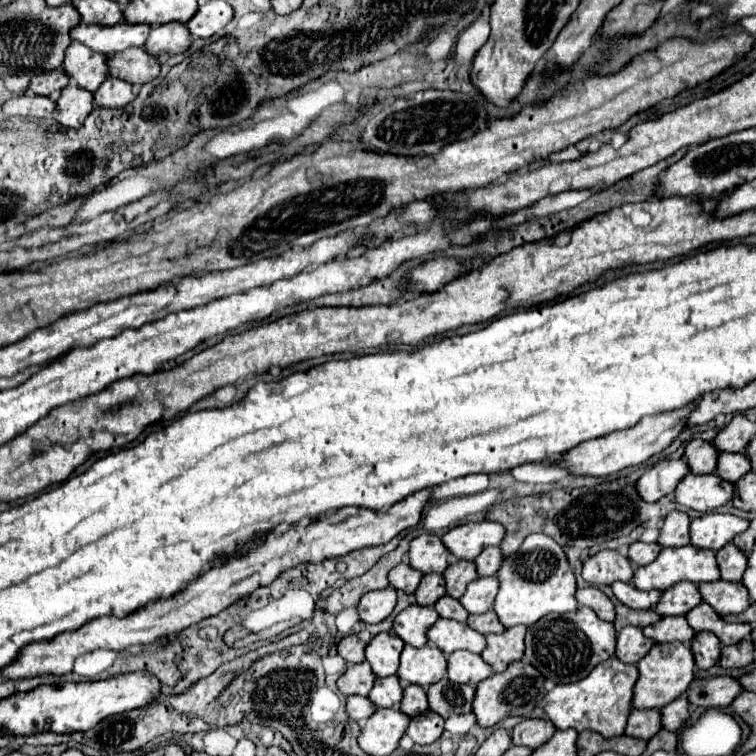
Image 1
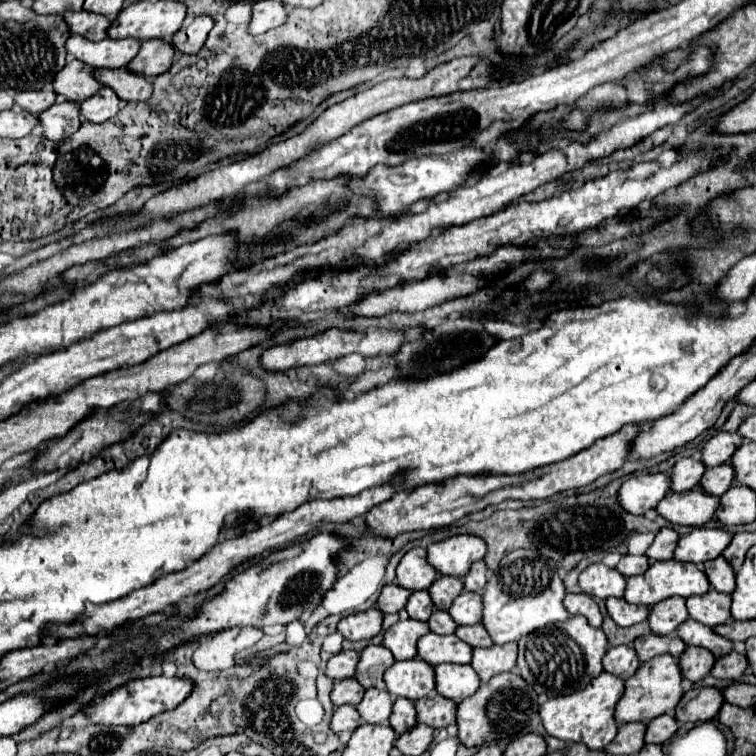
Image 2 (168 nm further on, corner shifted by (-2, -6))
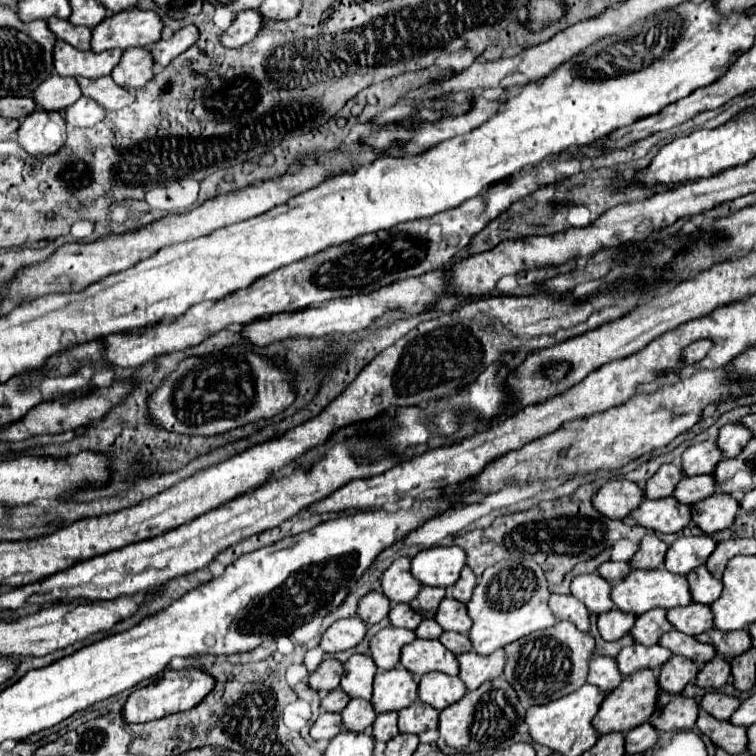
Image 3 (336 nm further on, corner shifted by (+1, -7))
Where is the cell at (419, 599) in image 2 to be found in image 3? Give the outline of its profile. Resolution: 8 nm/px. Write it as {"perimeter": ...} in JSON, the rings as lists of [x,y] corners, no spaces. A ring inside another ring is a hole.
{"perimeter":[[[397,603],[393,605],[393,611],[389,615],[391,623],[397,627],[407,627],[407,629],[417,629],[417,625],[421,623],[421,615],[417,611],[411,609],[411,605],[407,603]]]}

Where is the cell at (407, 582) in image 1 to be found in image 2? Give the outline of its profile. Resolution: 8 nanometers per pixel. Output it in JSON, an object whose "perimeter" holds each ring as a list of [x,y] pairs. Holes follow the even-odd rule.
{"perimeter":[[[386,584],[382,588],[382,592],[380,592],[380,596],[378,596],[376,608],[380,612],[384,612],[384,614],[396,614],[396,612],[400,612],[406,606],[408,596],[410,596],[408,590],[400,588],[396,584]]]}

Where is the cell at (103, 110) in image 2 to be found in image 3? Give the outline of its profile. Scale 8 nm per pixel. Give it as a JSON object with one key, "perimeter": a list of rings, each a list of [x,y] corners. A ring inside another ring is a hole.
{"perimeter":[[[81,97],[75,105],[71,105],[63,111],[63,117],[65,117],[67,125],[71,125],[71,127],[93,127],[99,121],[103,121],[105,109],[99,107],[99,103],[95,103],[93,99]]]}

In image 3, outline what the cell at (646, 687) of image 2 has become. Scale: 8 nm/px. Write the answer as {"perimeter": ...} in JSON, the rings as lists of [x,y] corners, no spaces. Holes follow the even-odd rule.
{"perimeter":[[[641,669],[629,677],[623,679],[623,683],[613,689],[605,701],[603,709],[599,711],[599,717],[595,717],[595,727],[601,729],[601,733],[611,733],[611,731],[631,731],[651,719],[651,715],[657,709],[657,699],[659,699],[661,687],[659,687],[659,675],[653,669]]]}

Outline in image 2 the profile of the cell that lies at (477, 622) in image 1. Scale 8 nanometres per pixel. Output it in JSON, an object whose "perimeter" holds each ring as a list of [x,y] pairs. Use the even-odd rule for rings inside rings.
{"perimeter":[[[474,624],[474,626],[458,626],[454,632],[462,642],[470,644],[472,648],[488,648],[492,646],[492,640],[488,636],[488,632],[484,630],[482,624]]]}

